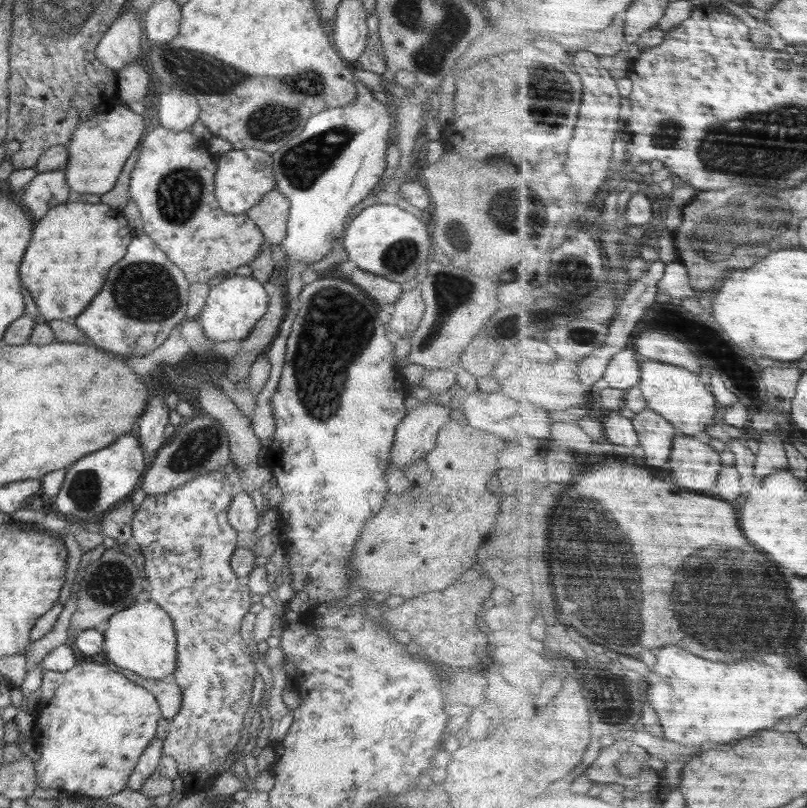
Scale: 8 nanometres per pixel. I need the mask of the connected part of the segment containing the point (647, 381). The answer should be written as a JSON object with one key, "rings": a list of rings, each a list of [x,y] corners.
{"rings":[[[648,359],[642,363],[640,388],[649,405],[648,408],[668,418],[681,434],[704,437],[708,426],[720,421],[716,416],[718,406],[716,406],[717,398],[714,392],[702,382],[700,374],[684,366]]]}

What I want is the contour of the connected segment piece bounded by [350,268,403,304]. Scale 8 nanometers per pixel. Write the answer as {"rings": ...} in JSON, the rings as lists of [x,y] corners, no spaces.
{"rings":[[[354,268],[350,280],[352,284],[382,304],[395,304],[403,292],[400,283],[365,272],[360,268]]]}

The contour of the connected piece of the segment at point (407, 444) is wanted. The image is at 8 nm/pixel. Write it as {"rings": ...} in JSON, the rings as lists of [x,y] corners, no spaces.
{"rings":[[[435,396],[428,397],[408,411],[396,427],[389,462],[402,471],[404,467],[428,456],[436,447],[438,431],[451,420],[451,406],[436,403],[432,397]]]}

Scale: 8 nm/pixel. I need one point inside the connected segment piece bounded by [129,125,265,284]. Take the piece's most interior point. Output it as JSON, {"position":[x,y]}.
{"position":[172,182]}

